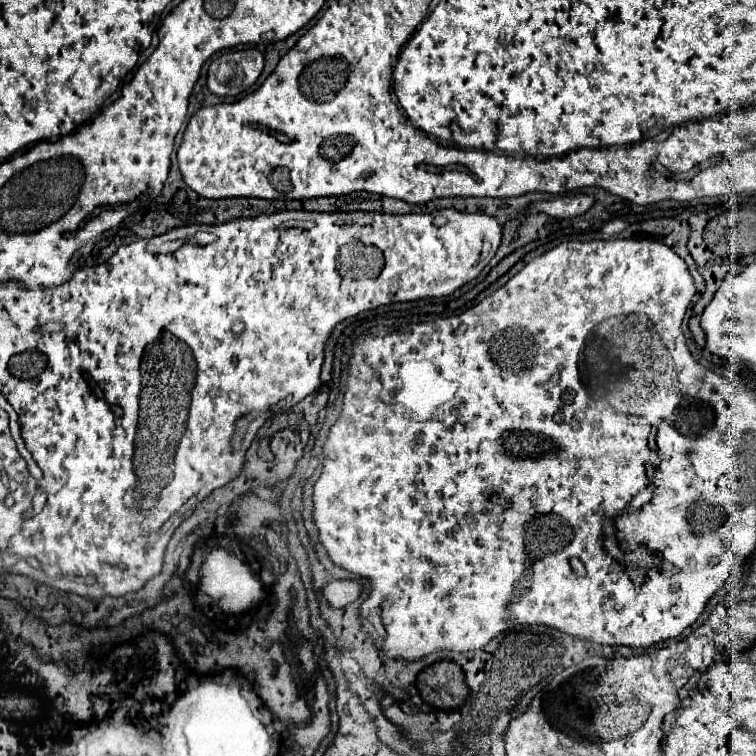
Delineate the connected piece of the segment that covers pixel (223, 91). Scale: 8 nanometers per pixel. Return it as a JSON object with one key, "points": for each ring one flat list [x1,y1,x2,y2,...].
{"points":[[255,48,231,50,215,58,207,72,207,88,215,96,239,96,263,72,263,56]]}

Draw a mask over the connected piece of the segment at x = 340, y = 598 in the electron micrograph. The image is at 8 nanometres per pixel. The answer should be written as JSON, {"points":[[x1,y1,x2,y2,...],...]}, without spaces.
{"points":[[331,580,321,588,321,594,333,608,345,608,353,600,357,600,359,590,361,586,353,580]]}

